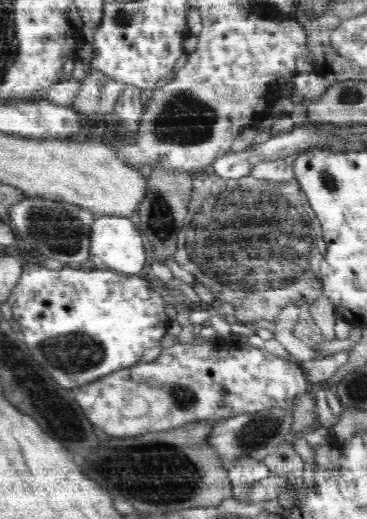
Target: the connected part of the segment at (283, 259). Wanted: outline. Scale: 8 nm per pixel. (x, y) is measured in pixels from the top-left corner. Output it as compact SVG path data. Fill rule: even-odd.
M193 174L192 197L190 197L190 203L188 203L187 215L182 229L178 231L178 247L176 252L173 253L173 260L181 268L192 273L197 278L197 281L203 283L215 295L216 300L230 303L234 308L233 316L240 323L252 326L252 321L266 320L274 322L279 319L278 311L293 303L301 312L298 324L291 329L291 332L306 345L310 346L310 348L316 350L316 344L326 339L308 312L310 305L316 301L316 298L323 295L323 281L319 275L319 262L323 259L322 251L326 251L326 239L322 239L322 227L318 227L318 219L314 219L314 211L310 211L310 203L306 203L307 197L306 194L302 194L302 191L302 187L300 187L295 179L288 183L276 183L274 181L255 179L255 177L250 175L241 179L224 180L216 175Z

